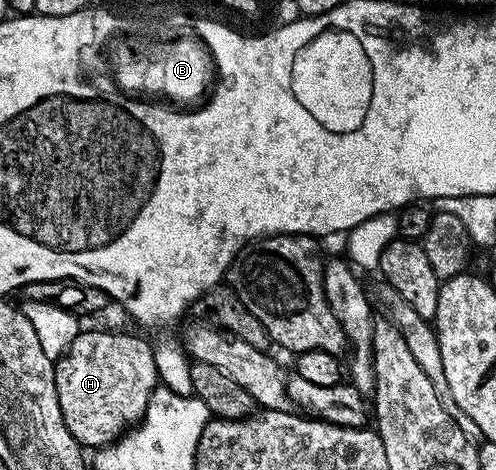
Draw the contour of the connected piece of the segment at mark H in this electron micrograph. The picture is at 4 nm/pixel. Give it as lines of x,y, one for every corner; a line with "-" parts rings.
80,330
77,336
61,355
55,361
56,366
56,389
58,390
58,406
62,410
62,422
66,422
66,430
70,430
70,434
78,441
81,449
99,450
107,448
110,444
115,444
125,432
129,431
133,426
139,425
140,420
144,416
146,406
150,402
152,392
158,386
158,377
156,374
156,353
153,345
148,345
140,336
131,336
128,332
86,332

